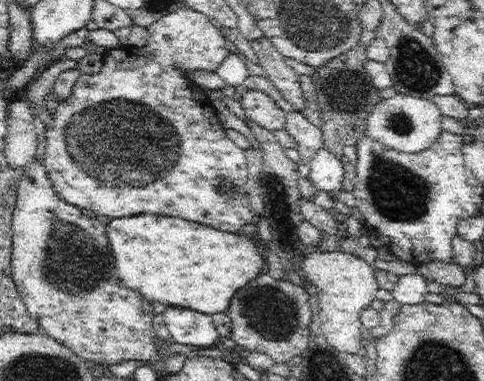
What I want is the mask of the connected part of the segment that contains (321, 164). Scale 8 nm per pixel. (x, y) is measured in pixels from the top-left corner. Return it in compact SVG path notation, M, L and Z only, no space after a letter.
M322 148L318 155L310 162L310 173L307 180L318 191L324 191L333 197L342 191L344 170L342 161L332 157L332 154Z

